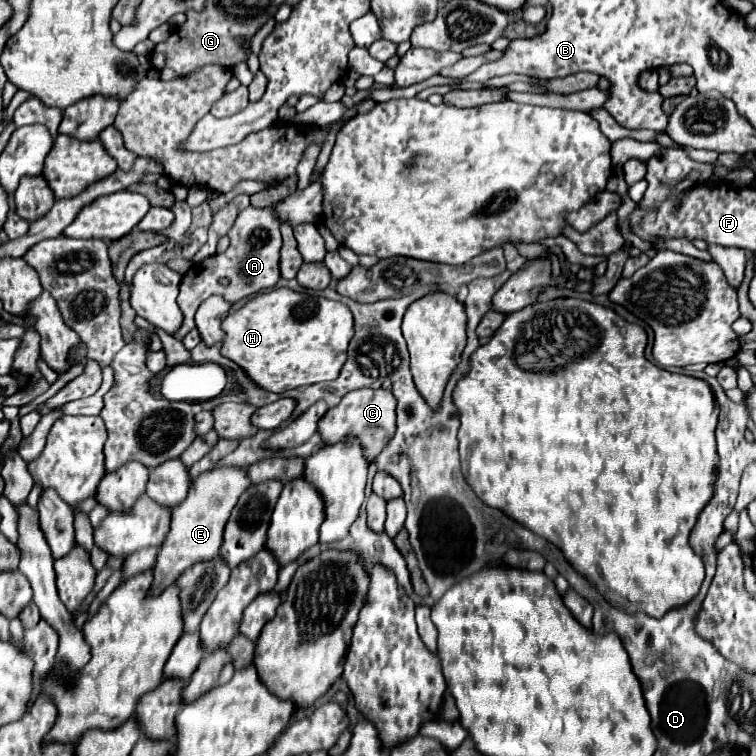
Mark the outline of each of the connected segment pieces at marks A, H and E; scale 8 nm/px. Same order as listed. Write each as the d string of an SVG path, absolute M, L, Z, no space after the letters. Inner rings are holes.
M248 207L248 209L240 211L228 237L230 237L230 247L224 253L212 255L212 257L200 261L198 265L192 265L184 273L184 277L180 281L180 295L178 295L178 305L184 313L184 321L182 321L180 329L174 333L176 339L182 339L192 329L194 313L204 299L208 299L212 295L222 295L228 303L236 303L262 289L272 289L278 283L282 237L280 237L280 223L270 207L266 207L266 209ZM220 279L228 279L228 285L222 285Z
M272 289L270 293L256 295L244 307L230 313L222 321L222 331L224 339L220 353L230 361L234 361L236 365L240 365L256 387L272 393L284 393L288 389L332 381L338 377L346 361L348 343L354 335L354 321L346 305L338 301L318 297L310 291L298 293L292 289Z
M236 467L210 469L192 483L188 497L176 509L172 509L172 525L168 537L160 545L158 561L154 567L154 585L152 585L154 595L162 593L168 585L172 585L184 569L218 555L222 545L224 525L236 501L250 485L252 481L248 481L248 469L236 469Z

